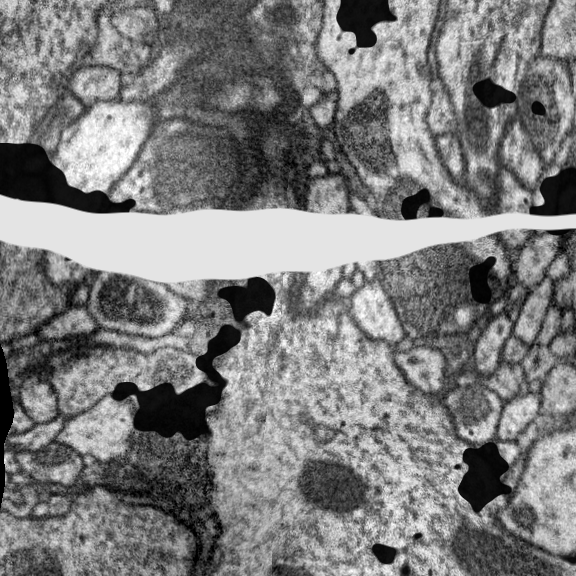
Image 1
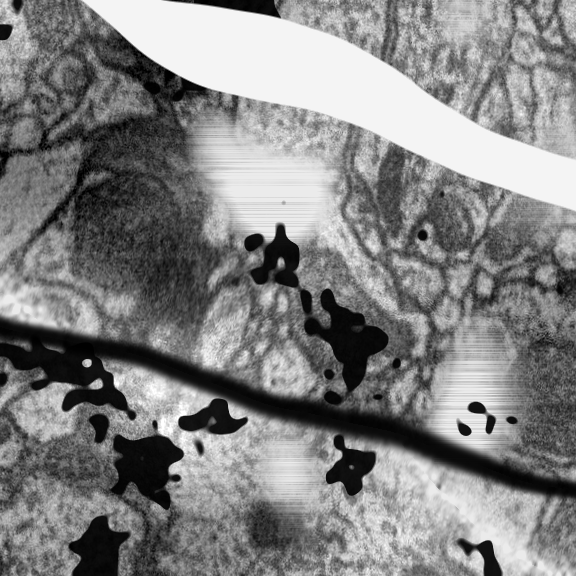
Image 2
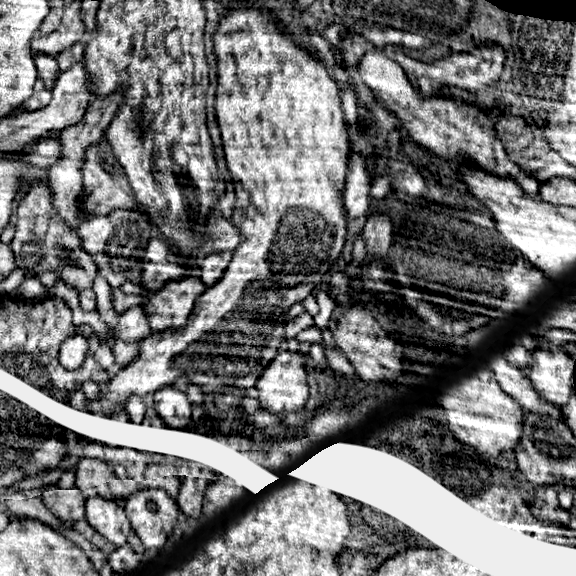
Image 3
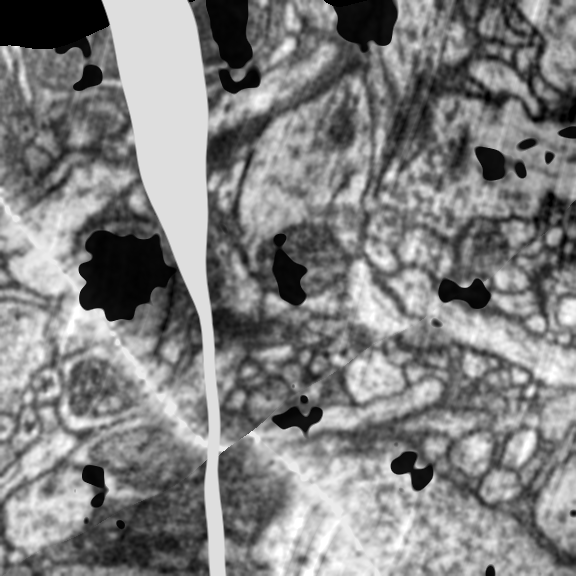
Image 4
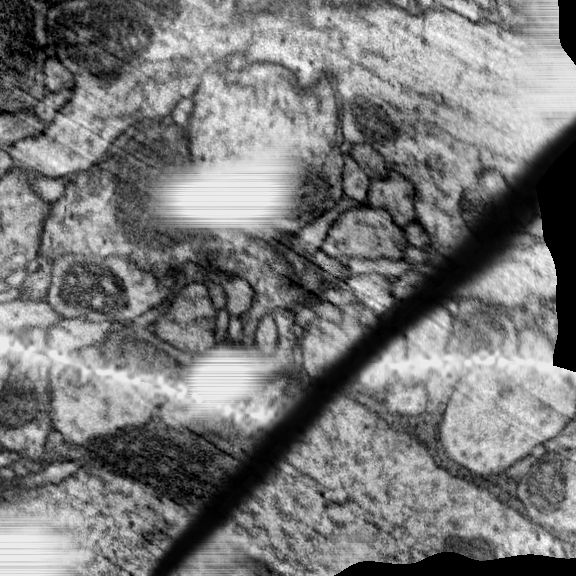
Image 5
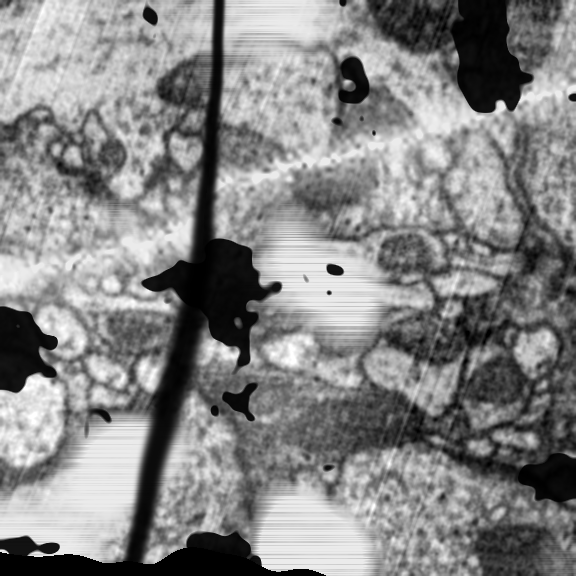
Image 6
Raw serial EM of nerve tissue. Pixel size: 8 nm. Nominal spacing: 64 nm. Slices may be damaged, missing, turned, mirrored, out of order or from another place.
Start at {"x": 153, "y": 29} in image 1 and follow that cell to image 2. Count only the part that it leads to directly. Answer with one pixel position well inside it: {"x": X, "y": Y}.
{"x": 69, "y": 74}

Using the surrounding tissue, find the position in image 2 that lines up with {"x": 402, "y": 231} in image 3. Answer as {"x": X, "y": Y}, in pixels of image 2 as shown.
{"x": 184, "y": 200}

